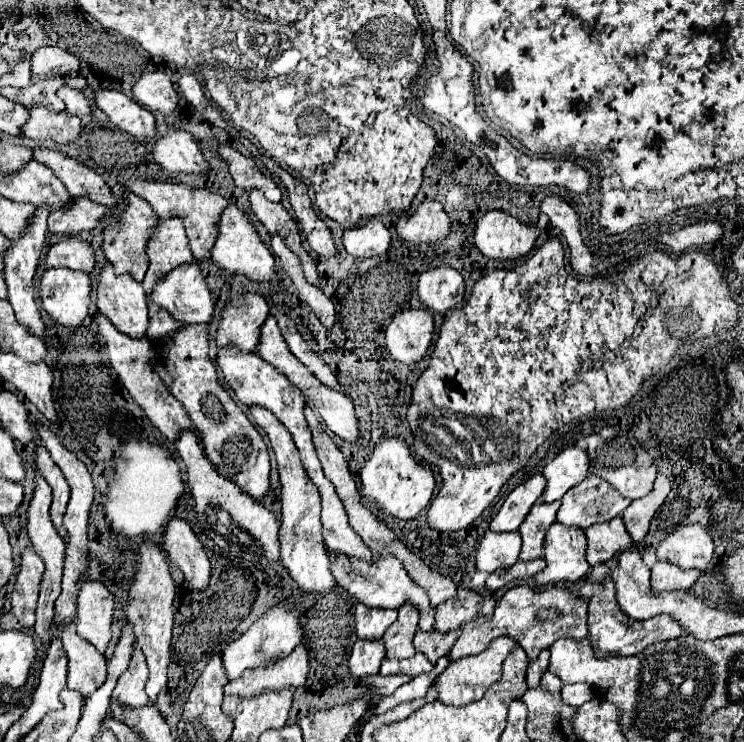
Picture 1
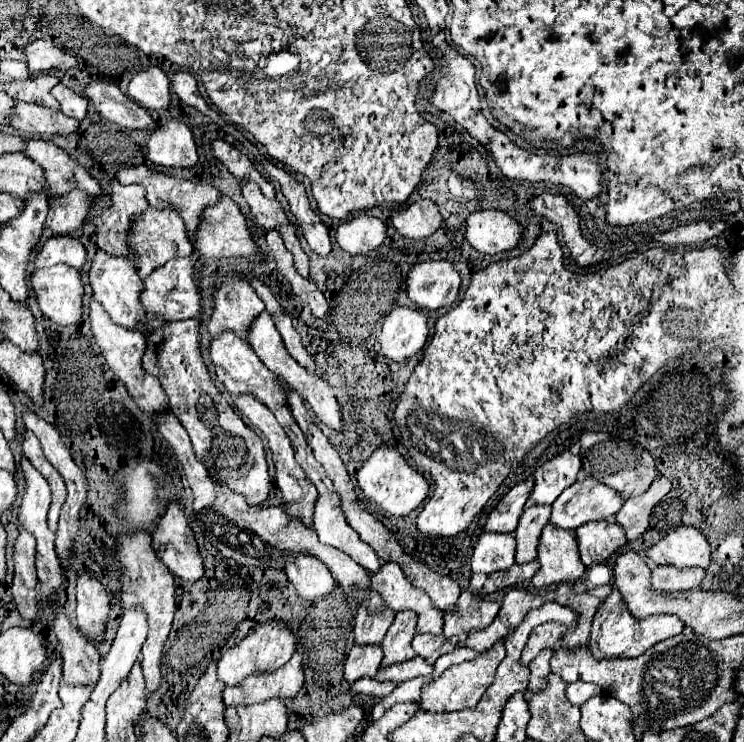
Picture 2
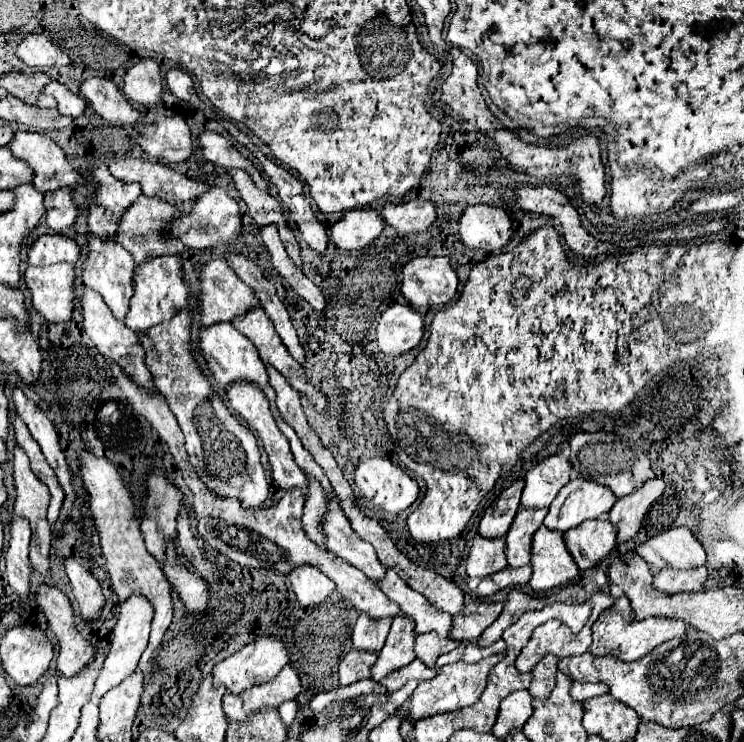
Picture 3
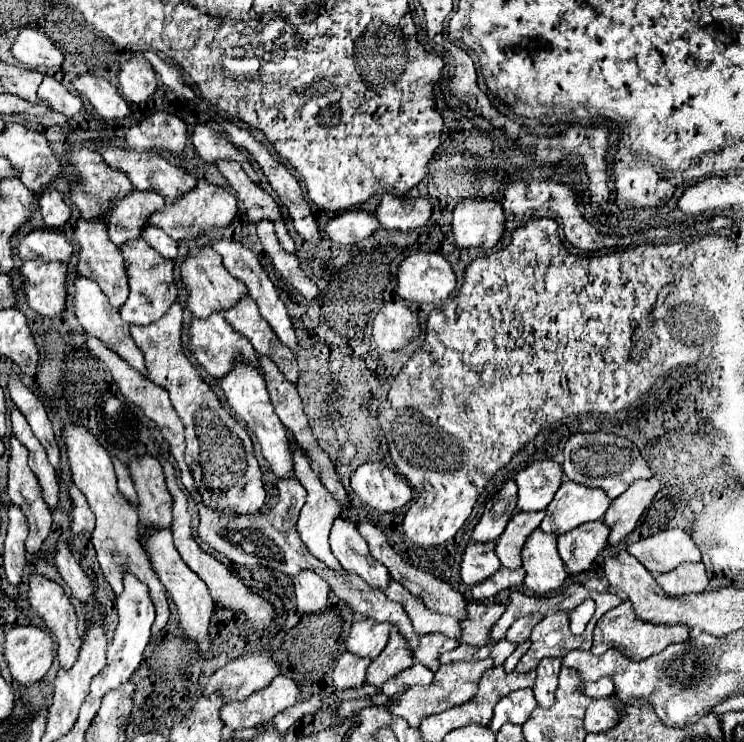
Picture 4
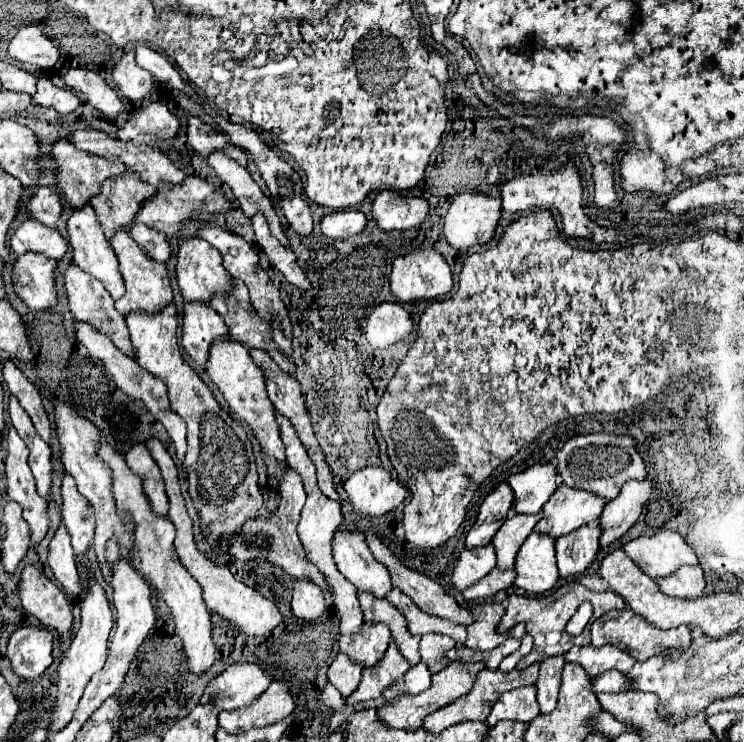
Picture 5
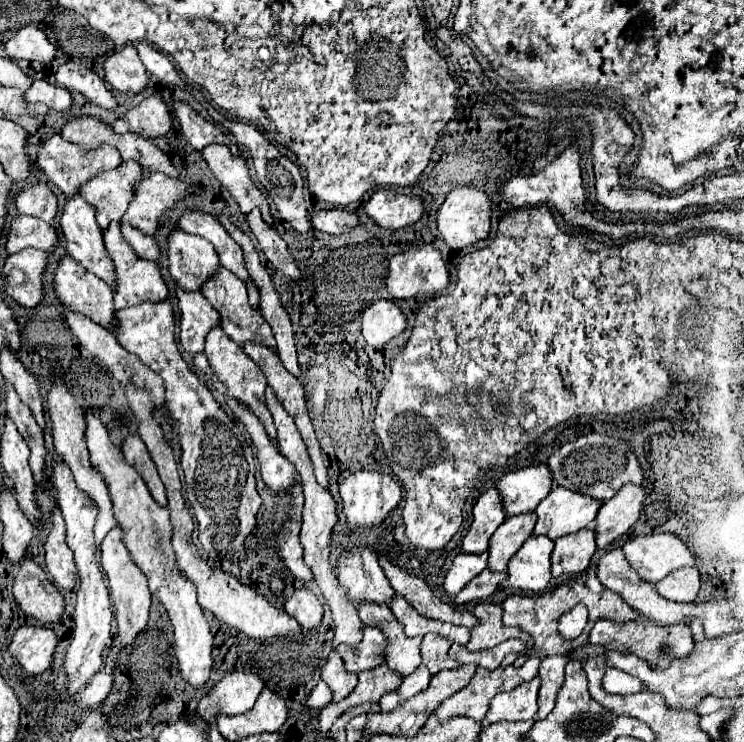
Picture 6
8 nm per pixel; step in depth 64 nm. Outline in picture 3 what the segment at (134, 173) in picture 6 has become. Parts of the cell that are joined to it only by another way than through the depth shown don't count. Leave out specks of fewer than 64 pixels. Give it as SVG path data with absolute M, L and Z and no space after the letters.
M142 196L140 200L136 200L134 208L130 208L126 212L126 216L122 218L120 230L118 230L118 244L122 244L132 254L136 264L144 264L148 260L148 256L152 256L152 258L156 258L156 256L182 256L190 248L168 232L170 224L178 216L180 216L180 212L176 208L172 208L170 204Z

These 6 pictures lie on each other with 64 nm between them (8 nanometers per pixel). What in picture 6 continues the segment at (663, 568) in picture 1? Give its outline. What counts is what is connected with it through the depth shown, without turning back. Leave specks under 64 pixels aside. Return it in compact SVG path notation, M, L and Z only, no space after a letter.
M678 568L660 580L656 590L674 602L694 602L700 590L700 572L698 568Z

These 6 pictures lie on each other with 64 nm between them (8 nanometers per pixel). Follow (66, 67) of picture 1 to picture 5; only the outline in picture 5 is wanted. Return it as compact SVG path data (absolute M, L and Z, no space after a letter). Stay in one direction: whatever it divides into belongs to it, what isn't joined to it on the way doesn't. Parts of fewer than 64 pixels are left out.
M24 26L10 40L10 56L18 62L28 62L38 68L50 70L58 62L58 48L34 26Z

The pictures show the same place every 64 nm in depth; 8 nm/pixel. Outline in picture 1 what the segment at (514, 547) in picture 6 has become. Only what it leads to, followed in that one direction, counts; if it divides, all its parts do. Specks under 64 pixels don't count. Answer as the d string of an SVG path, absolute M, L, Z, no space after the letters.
M538 502L536 506L532 506L530 514L526 516L526 520L520 526L520 534L522 534L522 552L520 552L520 560L534 560L542 556L542 548L544 548L544 536L546 530L554 524L556 520L556 512L560 508L560 502Z

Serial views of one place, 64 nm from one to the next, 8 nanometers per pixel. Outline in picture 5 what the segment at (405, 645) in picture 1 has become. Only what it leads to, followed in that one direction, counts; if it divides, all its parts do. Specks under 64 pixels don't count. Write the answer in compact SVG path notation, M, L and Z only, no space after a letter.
M394 640L390 642L386 654L382 656L382 660L370 668L364 668L362 672L362 682L358 686L356 692L352 692L346 702L348 704L356 704L356 702L362 702L362 700L372 700L372 698L378 698L382 694L382 690L398 680L400 676L404 676L404 672L410 670L410 664L408 660L400 654L398 646L394 644Z

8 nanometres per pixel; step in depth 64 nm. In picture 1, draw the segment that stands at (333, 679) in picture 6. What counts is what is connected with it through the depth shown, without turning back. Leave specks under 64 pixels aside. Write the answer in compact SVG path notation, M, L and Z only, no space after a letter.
M356 640L350 654L350 670L358 678L378 674L384 656L386 652L382 640Z

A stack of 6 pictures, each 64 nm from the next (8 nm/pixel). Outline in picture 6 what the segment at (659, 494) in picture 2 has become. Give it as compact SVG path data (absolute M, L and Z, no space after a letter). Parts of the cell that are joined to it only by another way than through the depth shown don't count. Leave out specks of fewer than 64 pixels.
M624 484L618 494L604 502L596 518L596 544L606 548L618 536L622 536L640 516L646 490L636 484Z

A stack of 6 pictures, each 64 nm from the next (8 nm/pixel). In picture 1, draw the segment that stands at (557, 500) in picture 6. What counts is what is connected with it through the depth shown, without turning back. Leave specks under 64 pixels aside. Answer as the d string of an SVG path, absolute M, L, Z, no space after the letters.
M590 474L584 482L564 494L556 520L566 526L590 528L622 514L632 500L620 496L600 476Z

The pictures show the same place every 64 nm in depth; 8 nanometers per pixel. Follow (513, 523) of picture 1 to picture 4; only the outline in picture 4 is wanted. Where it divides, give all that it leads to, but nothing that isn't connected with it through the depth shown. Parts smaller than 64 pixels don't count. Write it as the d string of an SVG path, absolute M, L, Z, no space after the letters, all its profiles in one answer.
M510 480L492 500L486 502L486 510L472 532L472 540L476 542L496 540L504 532L508 520L512 518L512 504L516 510L516 502L518 502L518 486L514 480Z

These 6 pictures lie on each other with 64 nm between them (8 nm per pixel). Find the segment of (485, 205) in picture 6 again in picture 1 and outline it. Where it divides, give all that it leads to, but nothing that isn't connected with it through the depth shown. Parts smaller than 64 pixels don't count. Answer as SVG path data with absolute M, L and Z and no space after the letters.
M492 210L476 220L474 242L478 250L494 260L516 260L526 256L536 238L549 227L549 218L541 213L534 228L520 224L516 218Z

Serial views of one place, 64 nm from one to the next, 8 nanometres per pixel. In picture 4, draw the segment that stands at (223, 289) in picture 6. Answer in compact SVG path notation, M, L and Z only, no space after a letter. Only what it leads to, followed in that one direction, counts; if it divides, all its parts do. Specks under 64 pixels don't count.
M244 296L240 304L236 304L236 308L224 312L224 318L232 324L232 328L236 328L236 332L252 342L260 356L268 356L280 368L288 382L298 384L300 370L296 356L284 344L280 344L278 336L274 336L272 326L260 316L258 304L250 296Z

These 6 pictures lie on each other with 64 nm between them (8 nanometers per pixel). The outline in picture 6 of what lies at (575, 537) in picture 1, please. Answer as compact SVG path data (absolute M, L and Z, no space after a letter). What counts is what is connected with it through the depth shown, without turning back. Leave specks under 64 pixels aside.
M530 536L508 564L508 580L502 588L518 588L524 592L542 592L550 578L550 558L554 542L546 536Z

